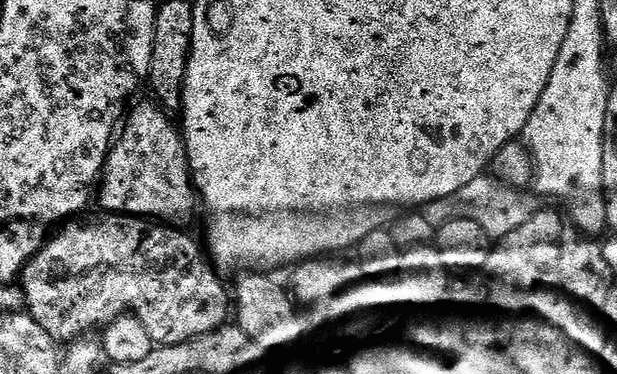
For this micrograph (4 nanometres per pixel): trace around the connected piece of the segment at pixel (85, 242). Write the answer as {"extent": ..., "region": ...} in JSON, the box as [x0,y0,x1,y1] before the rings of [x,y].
{"extent":[22,212,230,346],"region":[[[99,212],[100,214],[85,213],[83,216],[76,216],[63,223],[45,242],[44,247],[40,249],[31,258],[24,267],[22,283],[22,298],[28,306],[27,311],[36,318],[40,324],[51,332],[57,339],[75,340],[89,332],[99,331],[101,328],[109,326],[115,318],[119,318],[125,312],[135,312],[146,324],[146,328],[152,333],[153,339],[157,343],[169,346],[178,344],[185,338],[197,338],[199,334],[205,334],[210,330],[216,330],[217,327],[225,325],[230,318],[230,290],[224,287],[224,282],[220,279],[221,271],[214,265],[211,257],[206,253],[205,247],[200,246],[184,230],[175,230],[175,225],[169,224],[164,220],[154,218],[139,218],[137,214],[117,214],[115,212]]]}

